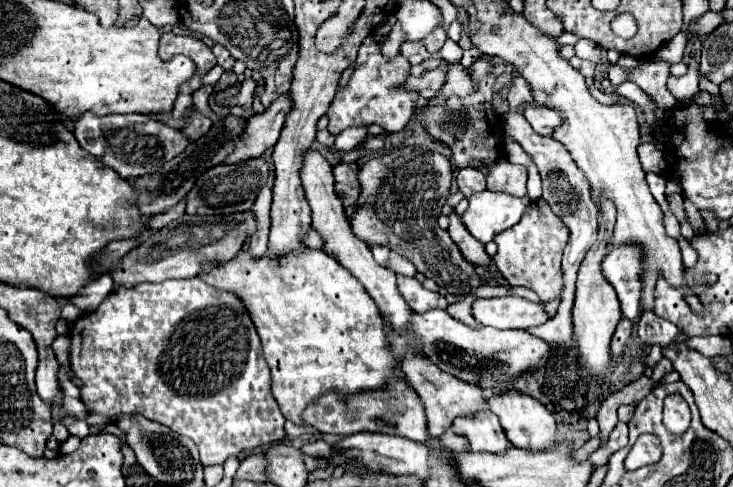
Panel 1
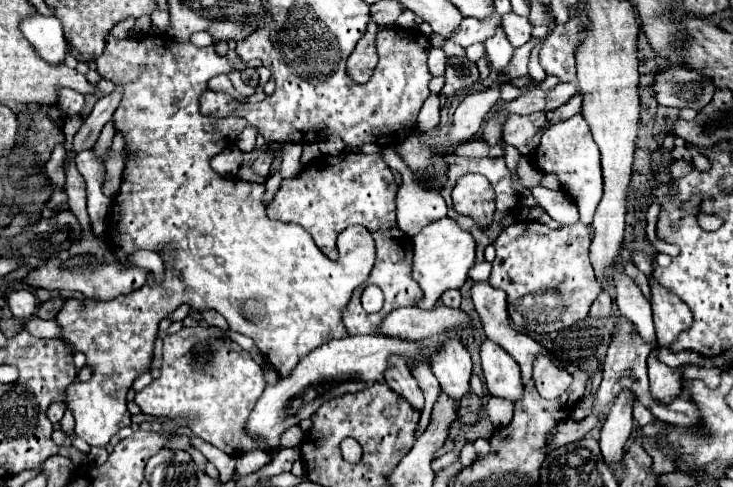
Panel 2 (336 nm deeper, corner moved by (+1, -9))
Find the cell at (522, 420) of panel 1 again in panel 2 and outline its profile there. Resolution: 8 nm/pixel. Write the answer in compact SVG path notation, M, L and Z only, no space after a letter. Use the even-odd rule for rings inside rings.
M492 341L482 343L480 355L482 355L482 369L488 393L492 397L508 399L510 403L520 401L524 385L520 379L518 363Z

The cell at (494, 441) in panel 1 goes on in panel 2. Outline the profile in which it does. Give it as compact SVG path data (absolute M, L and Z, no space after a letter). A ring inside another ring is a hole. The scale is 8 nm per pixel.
M446 339L444 345L432 355L432 373L440 381L442 391L458 403L466 403L470 391L472 361L470 353L462 347L460 339Z

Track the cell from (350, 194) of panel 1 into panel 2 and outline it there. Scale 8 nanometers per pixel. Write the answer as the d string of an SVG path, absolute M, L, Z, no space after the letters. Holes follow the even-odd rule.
M342 151L340 155L322 155L304 165L296 177L284 179L278 193L274 195L274 201L268 205L270 219L302 225L312 235L316 247L330 261L338 259L336 237L342 229L360 223L372 233L376 241L376 263L366 285L378 285L382 289L384 307L380 309L380 313L368 315L360 305L364 287L358 287L342 313L348 335L378 333L382 319L390 311L398 307L412 307L422 299L422 289L412 279L412 241L404 239L408 235L402 233L396 225L396 191L398 185L394 181L394 175L378 153L364 155Z

